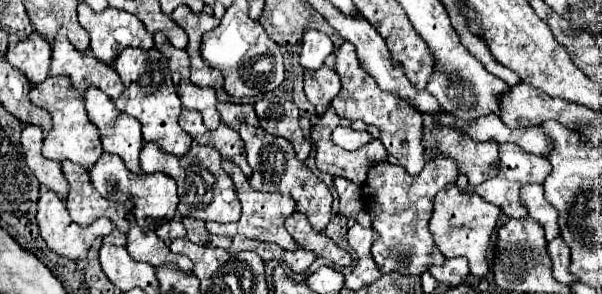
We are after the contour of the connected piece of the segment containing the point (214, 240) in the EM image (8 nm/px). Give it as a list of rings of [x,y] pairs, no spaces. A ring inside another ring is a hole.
[[[181,218],[181,222],[187,230],[187,238],[195,244],[217,246],[217,248],[229,248],[231,246],[231,238],[209,234],[207,228],[205,228],[205,222],[199,222],[199,220],[193,220],[193,218]]]

